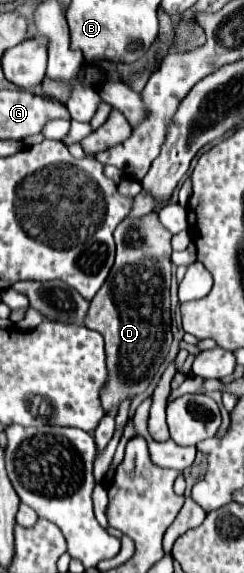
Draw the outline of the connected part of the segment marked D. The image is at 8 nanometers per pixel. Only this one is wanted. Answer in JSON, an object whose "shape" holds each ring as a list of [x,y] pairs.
{"shape":[[[147,214],[137,222],[125,218],[115,230],[115,244],[115,264],[91,300],[85,318],[85,326],[101,332],[105,338],[107,382],[101,390],[101,406],[105,412],[121,406],[129,396],[147,390],[173,342],[169,314],[171,234],[161,226],[157,214]]]}

